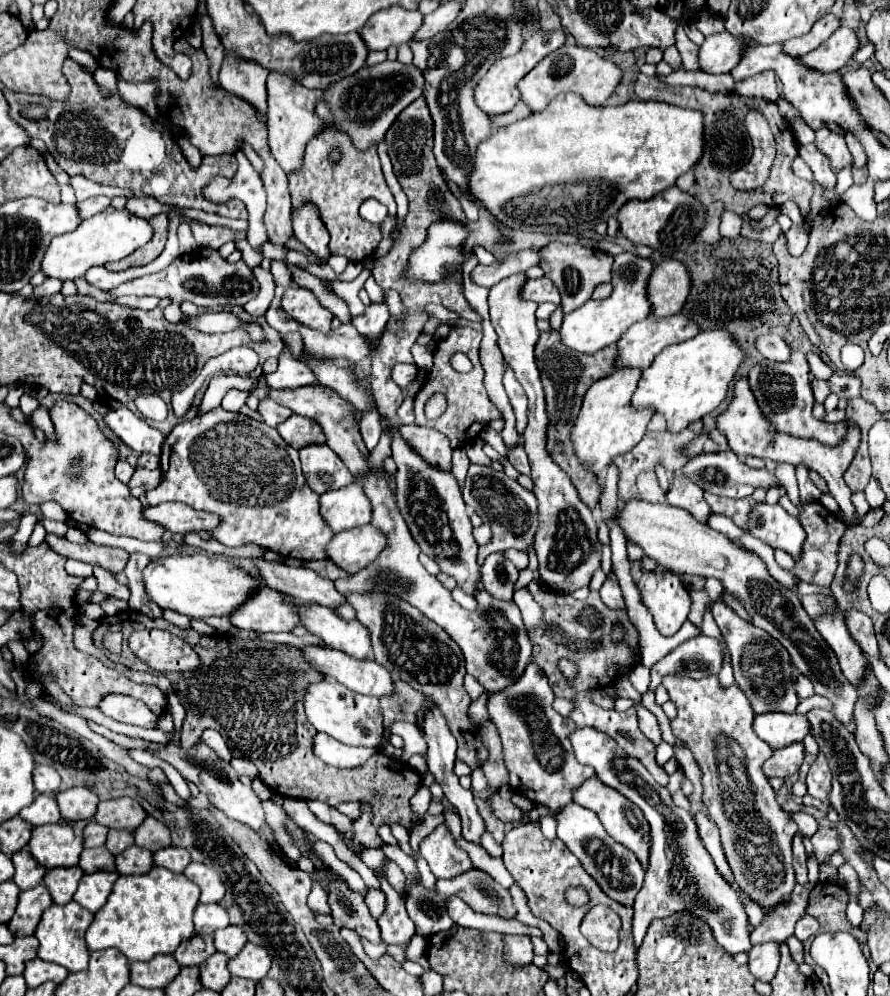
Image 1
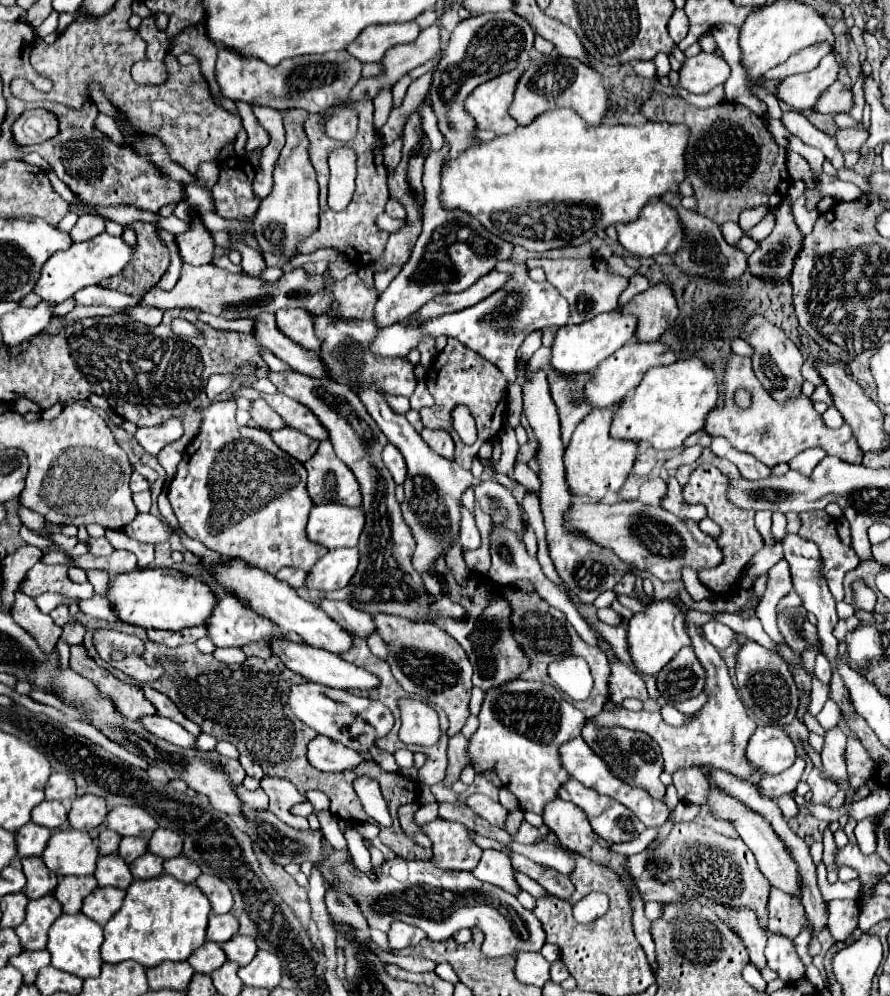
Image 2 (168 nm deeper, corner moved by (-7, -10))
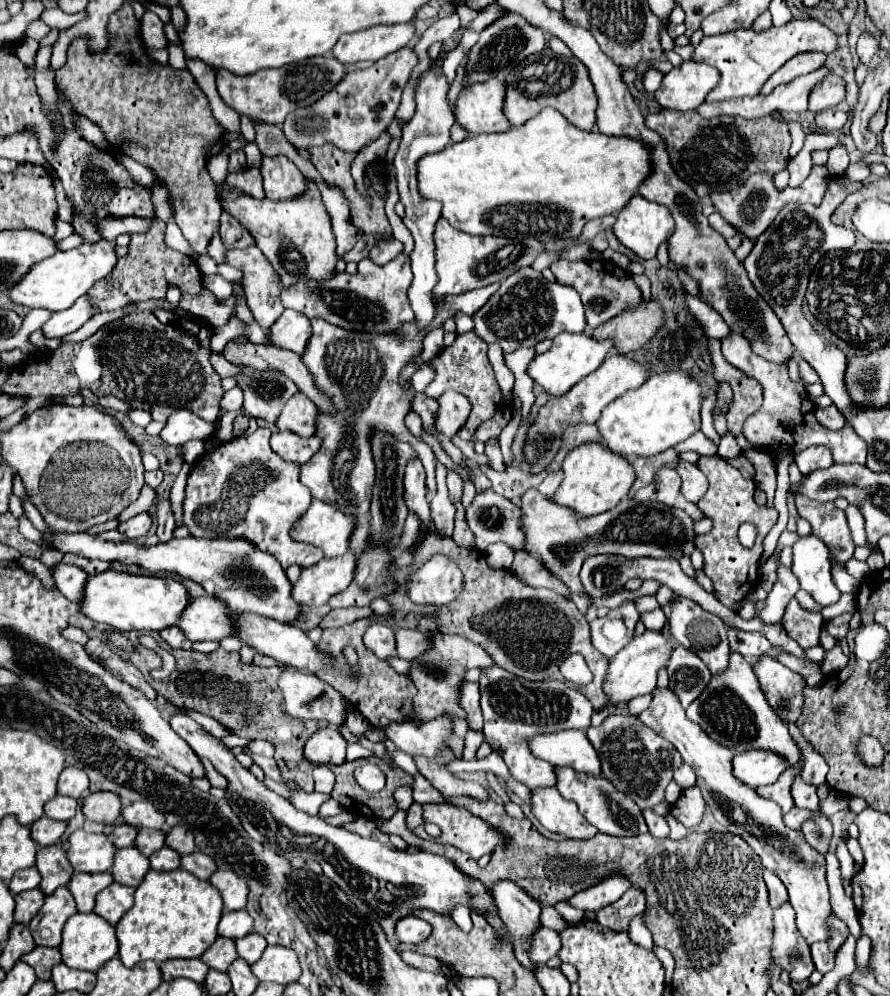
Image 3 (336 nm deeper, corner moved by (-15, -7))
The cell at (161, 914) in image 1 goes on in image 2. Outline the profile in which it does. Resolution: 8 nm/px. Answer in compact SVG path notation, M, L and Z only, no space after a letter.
M166 873L156 879L134 881L126 889L120 911L104 925L102 961L120 963L132 959L146 969L162 961L186 961L206 939L208 913L210 901L194 883L182 883Z

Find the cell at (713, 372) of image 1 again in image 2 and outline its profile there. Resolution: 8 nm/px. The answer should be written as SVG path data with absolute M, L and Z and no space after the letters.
M686 357L676 363L648 369L642 383L634 393L620 401L620 409L614 415L610 435L618 439L648 441L654 449L682 447L684 439L700 429L708 413L718 405L718 379L716 371L700 357Z

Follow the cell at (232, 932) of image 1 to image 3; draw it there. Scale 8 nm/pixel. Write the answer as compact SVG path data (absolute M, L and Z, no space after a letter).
M250 932L248 936L236 940L236 948L238 948L238 956L244 958L248 964L254 964L256 960L260 960L264 948L266 948L266 940L264 936L256 934L256 932Z

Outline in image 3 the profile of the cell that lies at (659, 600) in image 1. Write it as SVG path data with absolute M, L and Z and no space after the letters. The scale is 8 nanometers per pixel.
M646 630L642 636L636 636L624 650L620 650L610 660L608 674L604 678L604 694L610 702L610 706L628 704L636 696L650 694L656 688L656 672L660 666L666 666L670 652L672 652L672 646L664 638L664 634L652 632L652 630Z

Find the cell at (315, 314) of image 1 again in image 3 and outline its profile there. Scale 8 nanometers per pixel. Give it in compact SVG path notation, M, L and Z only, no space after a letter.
M286 308L278 318L278 322L272 324L272 328L268 328L266 338L270 340L270 344L292 350L298 356L302 356L310 334L312 334L310 320L304 318L304 314Z

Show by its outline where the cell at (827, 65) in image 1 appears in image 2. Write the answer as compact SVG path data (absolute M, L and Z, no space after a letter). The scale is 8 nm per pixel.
M834 53L826 55L816 69L786 77L778 87L778 99L798 111L812 109L820 99L820 93L838 79L840 67L842 65L836 61Z

